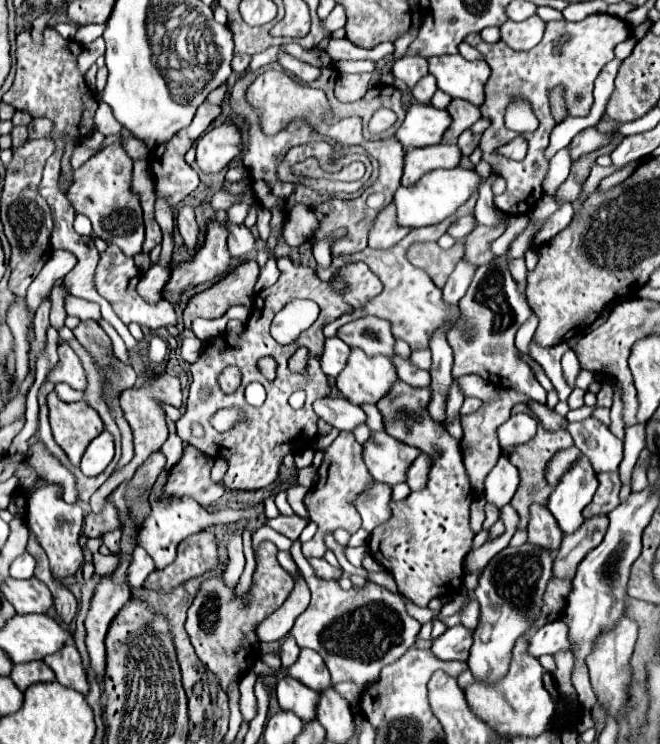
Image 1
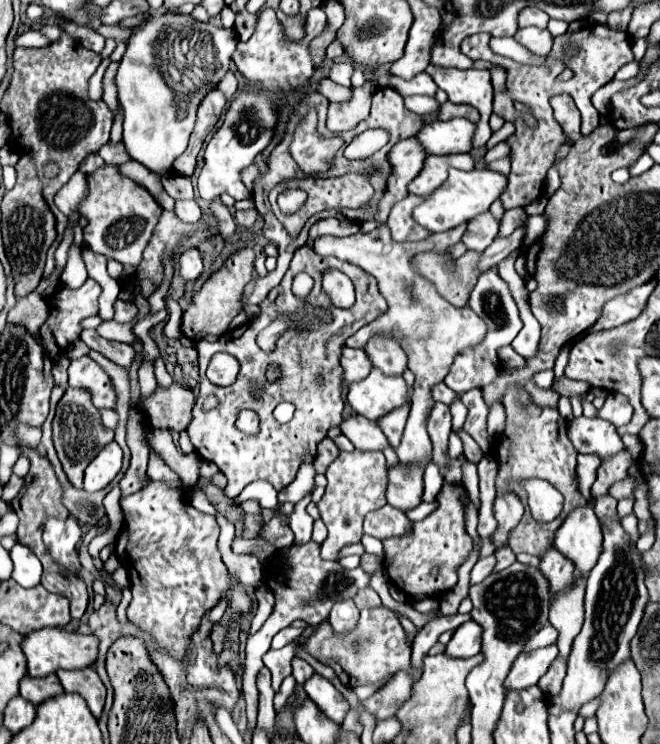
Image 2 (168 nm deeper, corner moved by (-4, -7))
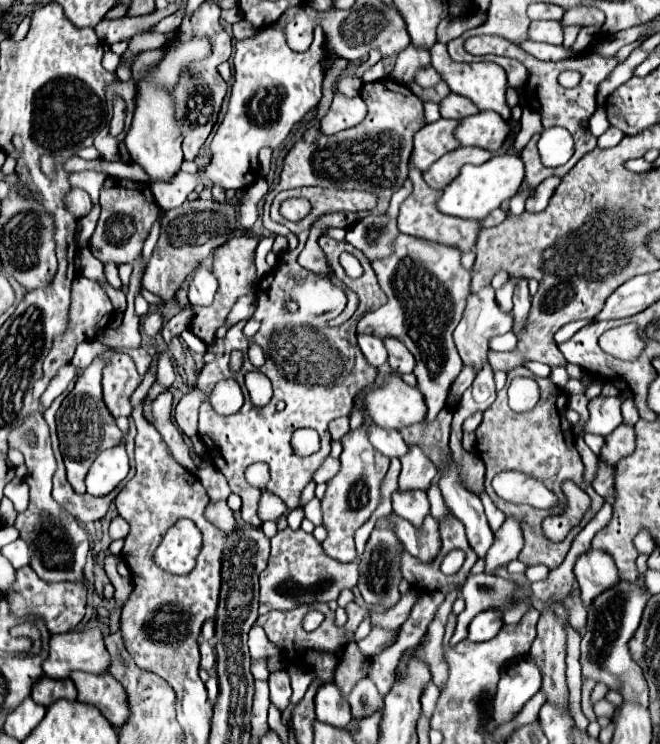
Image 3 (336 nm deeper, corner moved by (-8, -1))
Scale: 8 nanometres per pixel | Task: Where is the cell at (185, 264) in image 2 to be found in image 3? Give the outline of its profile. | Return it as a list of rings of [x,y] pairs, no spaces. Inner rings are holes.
[[[198,269],[196,275],[190,279],[190,287],[188,287],[190,305],[210,305],[214,301],[216,289],[218,285],[214,275],[206,269]]]

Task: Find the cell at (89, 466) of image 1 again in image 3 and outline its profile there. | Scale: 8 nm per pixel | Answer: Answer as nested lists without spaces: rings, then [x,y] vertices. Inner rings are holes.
[[[116,445],[112,449],[106,449],[96,457],[92,463],[88,475],[86,475],[86,487],[88,493],[94,497],[104,497],[110,491],[114,491],[128,475],[128,455],[124,445]]]

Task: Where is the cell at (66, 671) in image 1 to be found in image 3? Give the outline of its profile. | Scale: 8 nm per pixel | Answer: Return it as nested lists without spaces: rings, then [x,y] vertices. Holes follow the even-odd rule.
[[[76,671],[70,675],[78,689],[78,701],[90,703],[102,711],[102,715],[114,725],[122,727],[126,725],[130,717],[128,709],[128,697],[122,683],[118,683],[110,673],[92,675]]]

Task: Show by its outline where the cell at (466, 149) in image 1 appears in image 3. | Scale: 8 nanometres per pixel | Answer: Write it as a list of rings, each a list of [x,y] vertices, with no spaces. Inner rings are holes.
[[[434,43],[432,49],[430,49],[430,55],[432,55],[432,67],[450,85],[452,93],[468,97],[470,101],[474,101],[474,105],[478,109],[492,109],[498,115],[502,115],[506,121],[510,119],[510,107],[506,103],[508,83],[506,83],[506,73],[500,65],[488,63],[488,61],[482,61],[482,63],[454,63],[448,57],[448,51],[446,51],[444,43]]]

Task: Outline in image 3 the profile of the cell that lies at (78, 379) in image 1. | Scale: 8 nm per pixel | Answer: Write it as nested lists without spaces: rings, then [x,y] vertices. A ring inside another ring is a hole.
[[[106,351],[102,355],[108,361],[102,379],[104,403],[112,417],[130,417],[130,395],[136,391],[142,377],[138,377],[136,365],[130,355],[118,351]]]

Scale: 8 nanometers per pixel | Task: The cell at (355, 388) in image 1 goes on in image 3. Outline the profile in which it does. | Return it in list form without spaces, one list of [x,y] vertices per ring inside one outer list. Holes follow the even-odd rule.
[[[390,375],[382,385],[374,387],[366,399],[366,413],[382,429],[400,431],[402,427],[422,423],[426,403],[418,387],[408,387],[400,377]]]

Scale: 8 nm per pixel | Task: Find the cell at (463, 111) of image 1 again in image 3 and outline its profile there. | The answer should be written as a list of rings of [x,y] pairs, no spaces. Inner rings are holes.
[[[450,93],[440,103],[440,113],[442,113],[444,119],[464,119],[464,117],[476,115],[478,107],[470,99],[466,99],[462,95],[456,95],[456,93]]]

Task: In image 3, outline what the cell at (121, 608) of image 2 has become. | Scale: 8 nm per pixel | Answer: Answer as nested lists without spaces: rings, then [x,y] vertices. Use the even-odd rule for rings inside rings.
[[[100,629],[52,635],[50,655],[42,667],[44,673],[52,679],[70,677],[72,671],[96,675],[106,673],[110,667],[110,655],[104,647]]]

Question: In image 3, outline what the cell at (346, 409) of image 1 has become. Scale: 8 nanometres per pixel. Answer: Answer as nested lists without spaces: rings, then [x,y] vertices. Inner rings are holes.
[[[370,425],[368,427],[368,437],[372,441],[372,445],[386,457],[404,457],[408,453],[408,445],[404,443],[402,435],[398,431],[386,431],[386,429],[380,429],[378,425]]]

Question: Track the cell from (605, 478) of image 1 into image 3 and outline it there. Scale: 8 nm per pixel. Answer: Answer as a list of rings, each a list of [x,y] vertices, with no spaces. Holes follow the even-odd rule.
[[[618,425],[618,429],[614,429],[608,437],[606,443],[602,447],[602,461],[606,461],[608,465],[616,465],[616,461],[620,461],[622,457],[628,457],[634,451],[634,443],[636,435],[634,435],[634,427],[632,425]]]

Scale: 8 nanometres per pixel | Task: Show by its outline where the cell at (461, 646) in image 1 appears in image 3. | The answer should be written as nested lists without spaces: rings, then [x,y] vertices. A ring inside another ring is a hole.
[[[486,609],[486,611],[478,613],[474,617],[474,621],[470,623],[468,639],[470,641],[488,641],[498,635],[502,625],[504,625],[504,621],[502,621],[500,609]]]

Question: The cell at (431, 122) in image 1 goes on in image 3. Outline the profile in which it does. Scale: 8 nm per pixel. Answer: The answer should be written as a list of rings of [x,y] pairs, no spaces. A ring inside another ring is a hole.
[[[480,111],[460,121],[456,129],[456,139],[460,141],[460,145],[474,145],[494,153],[502,147],[510,131],[512,131],[510,123],[504,121],[498,113]]]

